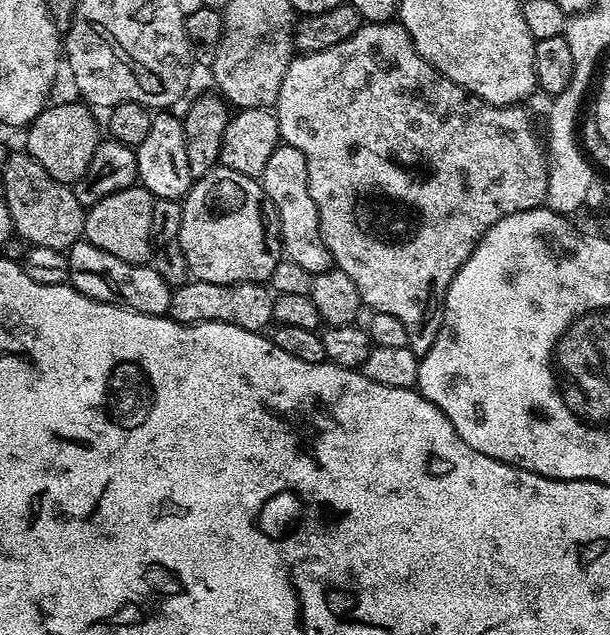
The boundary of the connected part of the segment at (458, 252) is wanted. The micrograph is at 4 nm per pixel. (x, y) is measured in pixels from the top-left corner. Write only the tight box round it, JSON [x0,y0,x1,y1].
[273,22,547,358]

